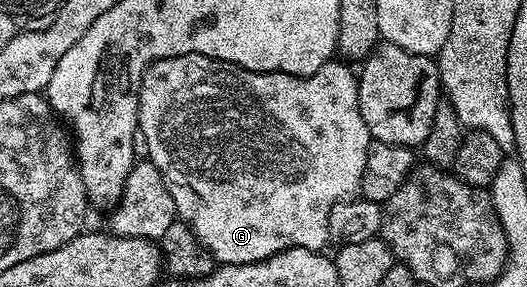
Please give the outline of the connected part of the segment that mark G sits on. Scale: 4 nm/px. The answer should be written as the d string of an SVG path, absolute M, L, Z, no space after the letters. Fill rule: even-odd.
M183 54L182 56L174 56L173 58L163 58L157 62L152 62L145 70L143 78L141 78L140 86L140 114L139 114L139 129L146 136L147 147L149 148L149 156L147 161L153 162L157 168L160 169L160 174L164 177L164 181L168 183L169 187L175 188L177 191L189 190L190 193L182 198L183 205L179 207L178 214L183 222L187 224L194 232L194 236L207 248L208 253L212 255L213 259L217 263L225 266L233 266L234 264L250 264L251 262L261 262L266 260L272 254L277 254L283 250L289 250L297 246L298 248L306 248L307 250L323 251L324 245L330 241L329 233L329 218L331 216L331 209L334 208L339 202L346 202L351 199L353 195L359 191L360 181L362 176L366 172L366 160L368 159L368 153L373 148L374 139L372 133L366 128L366 120L362 120L362 112L358 108L358 88L360 87L357 75L354 70L351 70L348 66L349 63L344 60L333 60L322 64L322 68L318 68L318 72L314 72L310 76L305 78L299 78L293 74L259 74L253 70L247 70L241 66L235 66L232 62L219 62L217 58L211 58L210 56L202 56L201 54Z

